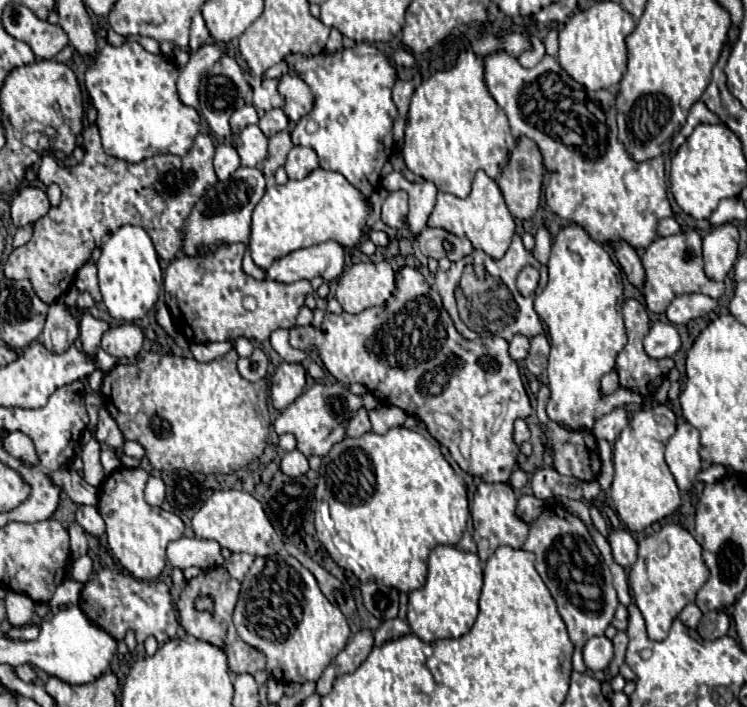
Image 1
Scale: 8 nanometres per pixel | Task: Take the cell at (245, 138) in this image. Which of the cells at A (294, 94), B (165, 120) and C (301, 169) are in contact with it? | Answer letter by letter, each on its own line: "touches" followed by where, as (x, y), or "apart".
A: apart
B: apart
C: apart

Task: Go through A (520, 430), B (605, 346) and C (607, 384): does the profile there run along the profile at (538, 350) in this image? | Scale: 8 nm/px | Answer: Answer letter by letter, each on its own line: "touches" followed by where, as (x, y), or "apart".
A: apart
B: touches (549, 351)
C: apart

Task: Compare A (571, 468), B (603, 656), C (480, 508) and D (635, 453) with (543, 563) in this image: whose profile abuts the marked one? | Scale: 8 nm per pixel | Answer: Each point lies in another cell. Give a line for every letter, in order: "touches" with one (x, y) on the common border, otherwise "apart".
A: apart
B: touches (582, 650)
C: touches (527, 535)
D: apart

